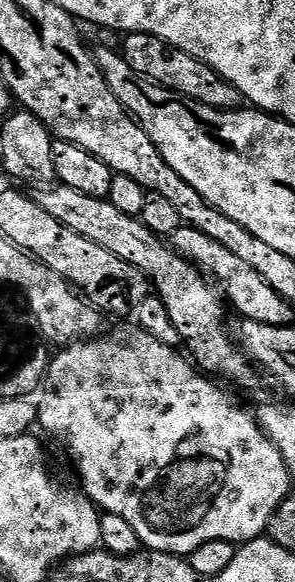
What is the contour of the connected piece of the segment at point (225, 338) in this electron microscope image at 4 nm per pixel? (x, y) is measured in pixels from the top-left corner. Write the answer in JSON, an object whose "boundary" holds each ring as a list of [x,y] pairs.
{"boundary":[[[60,182],[38,187],[35,199],[43,210],[47,210],[47,214],[51,214],[51,218],[55,218],[55,222],[63,222],[67,230],[75,230],[75,234],[95,242],[95,246],[111,250],[115,258],[123,258],[123,262],[133,264],[145,275],[152,291],[166,308],[170,324],[175,326],[184,351],[202,373],[222,376],[241,388],[256,386],[258,369],[238,347],[234,337],[225,333],[226,305],[218,289],[206,279],[196,264],[183,259],[164,239],[144,228],[140,219],[123,214],[123,210],[115,210],[108,199],[79,194],[79,190],[71,190],[71,186]]]}

